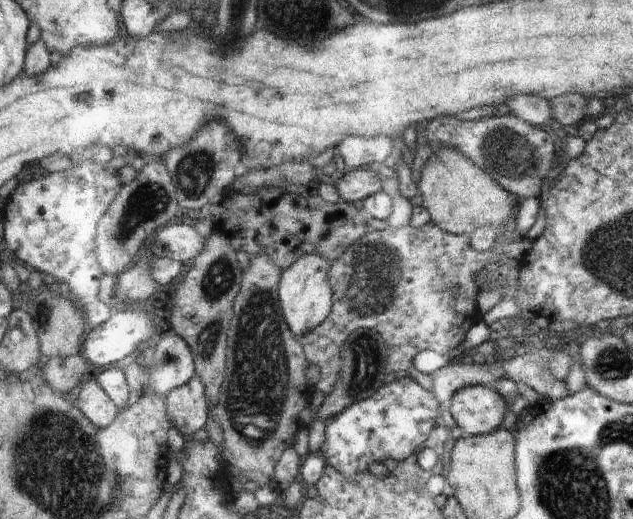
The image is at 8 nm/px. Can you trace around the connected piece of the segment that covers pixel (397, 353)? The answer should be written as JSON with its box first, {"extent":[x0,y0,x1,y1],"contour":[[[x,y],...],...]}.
{"extent":[298,220,501,395],"contour":[[[431,220],[421,228],[410,224],[401,228],[388,225],[383,230],[367,232],[355,244],[348,246],[327,272],[333,298],[329,316],[317,328],[309,330],[303,338],[298,339],[309,364],[314,364],[320,370],[321,378],[315,385],[316,390],[321,390],[326,395],[333,390],[333,381],[341,370],[341,348],[351,333],[359,329],[377,330],[383,336],[389,346],[388,371],[405,372],[418,383],[428,387],[433,376],[425,377],[421,374],[414,367],[413,357],[422,350],[447,354],[449,350],[464,342],[467,331],[481,320],[475,301],[479,289],[477,276],[483,268],[497,262],[499,258],[501,252],[493,250],[493,247],[487,252],[475,252],[471,248],[470,236],[445,232]]]}

